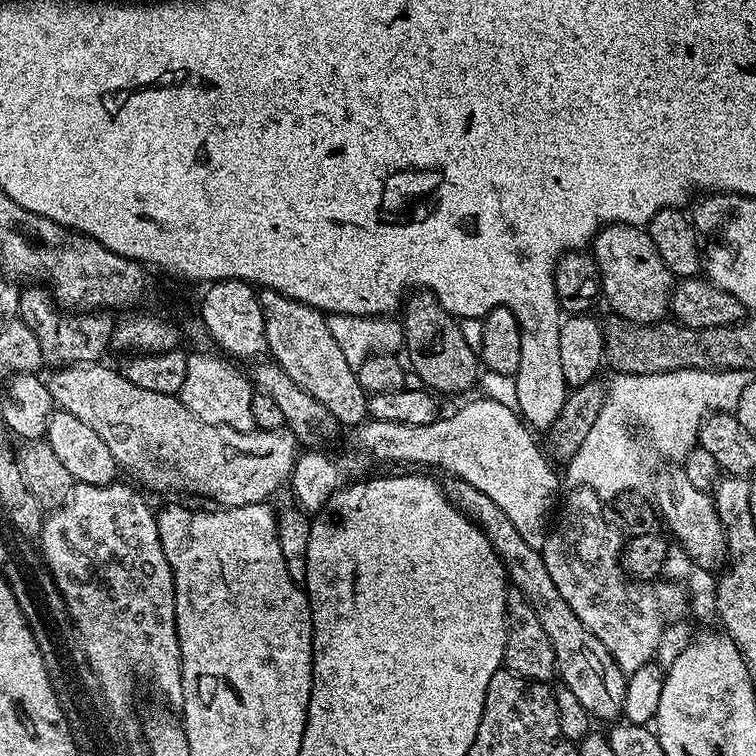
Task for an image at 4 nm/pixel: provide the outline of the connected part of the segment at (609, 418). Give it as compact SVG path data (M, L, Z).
M697 368L670 370L662 374L626 374L621 372L607 381L607 392L593 429L586 436L578 452L567 461L568 476L573 485L594 490L601 501L614 498L623 492L639 489L640 483L649 475L648 463L655 456L661 456L664 462L680 462L693 447L698 444L700 423L713 412L726 412L735 405L744 389L746 376L743 371L729 370L711 372Z

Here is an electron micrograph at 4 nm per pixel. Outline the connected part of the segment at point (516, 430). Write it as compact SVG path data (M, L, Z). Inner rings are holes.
M477 398L454 413L421 426L369 419L355 429L358 450L352 452L303 451L290 477L296 502L307 513L321 511L333 493L361 479L372 462L434 466L481 490L506 514L528 546L542 550L560 498L558 476L536 444L533 431L515 409L494 399Z

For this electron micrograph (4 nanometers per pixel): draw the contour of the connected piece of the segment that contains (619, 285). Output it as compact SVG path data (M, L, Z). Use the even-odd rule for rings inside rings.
M605 224L596 233L590 255L599 272L599 291L608 299L615 315L635 324L654 324L665 319L670 308L674 277L662 262L652 239L643 227L635 224Z

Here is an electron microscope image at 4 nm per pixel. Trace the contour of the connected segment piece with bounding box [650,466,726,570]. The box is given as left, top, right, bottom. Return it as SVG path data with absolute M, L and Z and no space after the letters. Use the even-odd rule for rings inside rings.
M660 466L651 477L652 493L655 511L659 519L672 531L671 539L684 549L687 556L698 566L709 570L715 569L715 564L725 559L724 527L716 513L716 504L707 491L694 488L693 483L686 478L683 467Z

